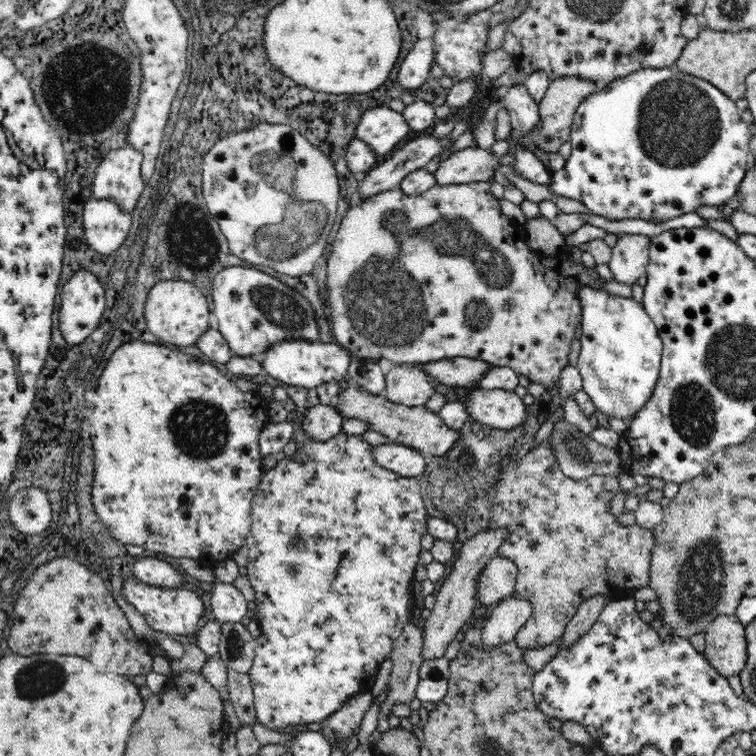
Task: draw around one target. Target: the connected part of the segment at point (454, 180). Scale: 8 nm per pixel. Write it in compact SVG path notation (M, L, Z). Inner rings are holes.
M470 146L450 154L440 168L434 172L436 186L446 184L474 184L474 182L492 182L496 178L496 170L502 166L498 158L488 154L480 146Z

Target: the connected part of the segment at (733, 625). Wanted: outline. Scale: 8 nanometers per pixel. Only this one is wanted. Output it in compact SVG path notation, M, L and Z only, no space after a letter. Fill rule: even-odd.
M718 616L704 632L708 662L726 678L740 676L748 660L746 626L738 616Z

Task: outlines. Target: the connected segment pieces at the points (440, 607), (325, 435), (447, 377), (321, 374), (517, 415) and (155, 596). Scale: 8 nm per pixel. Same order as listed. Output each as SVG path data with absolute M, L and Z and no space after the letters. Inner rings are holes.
M480 530L476 536L472 536L470 540L464 542L464 546L460 548L452 572L448 574L448 578L444 580L442 588L434 594L436 596L436 606L432 608L430 618L424 622L424 650L422 650L422 660L434 660L434 658L444 658L444 652L448 648L448 644L452 640L456 640L456 634L462 630L462 626L476 616L474 614L474 606L476 606L476 598L478 598L478 576L484 570L484 566L498 556L498 548L508 540L508 530Z
M324 404L310 406L302 420L302 430L310 438L326 442L342 432L342 422L344 422L342 418L344 416L334 406L324 406Z
M446 358L438 362L428 364L416 364L420 370L424 370L432 380L444 384L444 386L456 386L456 388L468 388L476 380L482 380L484 374L492 368L492 364L484 360L472 360L472 358Z
M282 340L278 344L272 344L266 354L264 354L264 370L278 382L284 382L286 386L300 386L306 390L314 390L318 386L322 386L324 382L330 380L338 380L342 382L344 378L348 378L348 368L350 362L354 360L352 354L342 348L342 346L334 346L334 344L322 344L318 342L308 342L308 340Z
M474 390L462 396L470 420L486 424L494 430L512 430L522 426L528 416L528 406L516 396L516 392L506 390Z
M128 576L124 580L124 586L122 586L122 592L120 592L126 602L130 602L144 618L146 622L154 628L154 630L160 630L160 632L166 632L166 634L182 634L182 636L188 636L188 634L196 634L196 624L200 620L200 616L204 614L204 604L202 604L202 598L200 598L200 592L196 588L192 590L170 590L170 588L156 588L156 586L148 586L140 580L136 580L134 576Z

